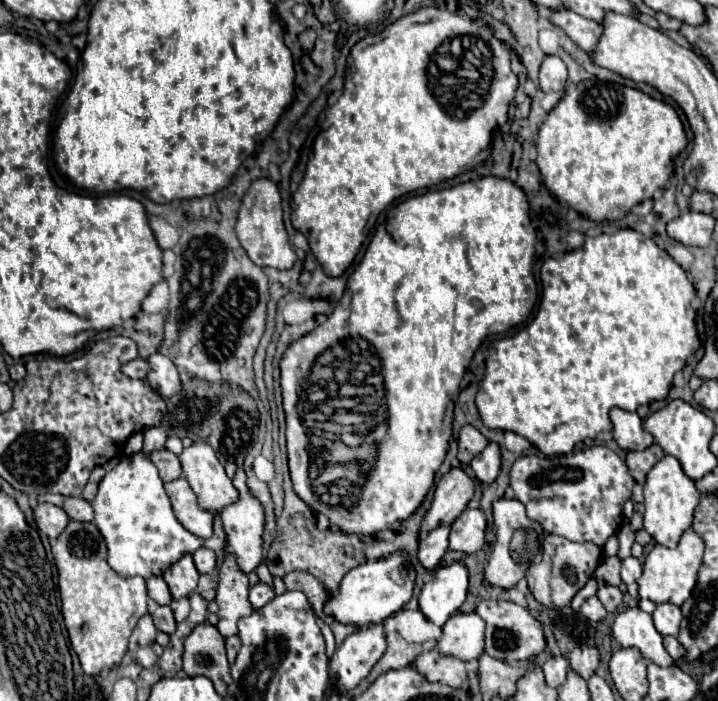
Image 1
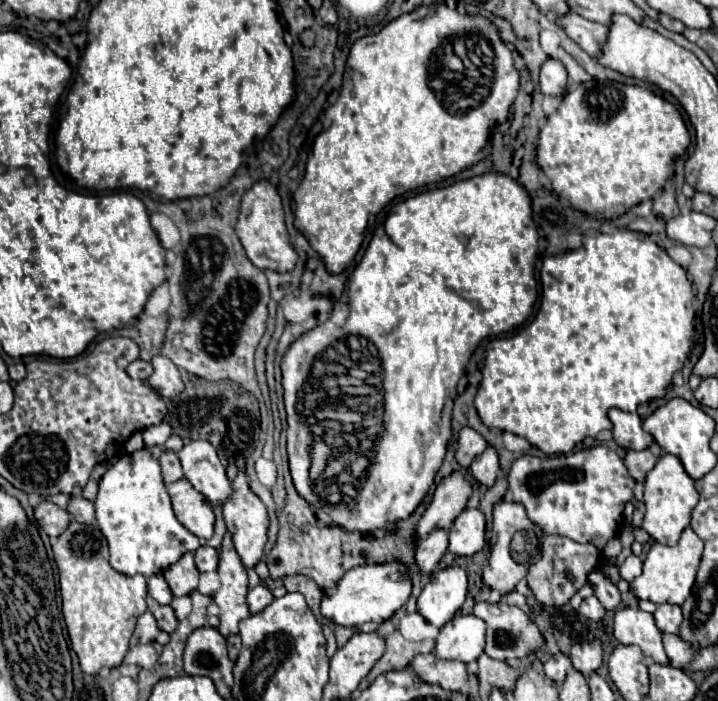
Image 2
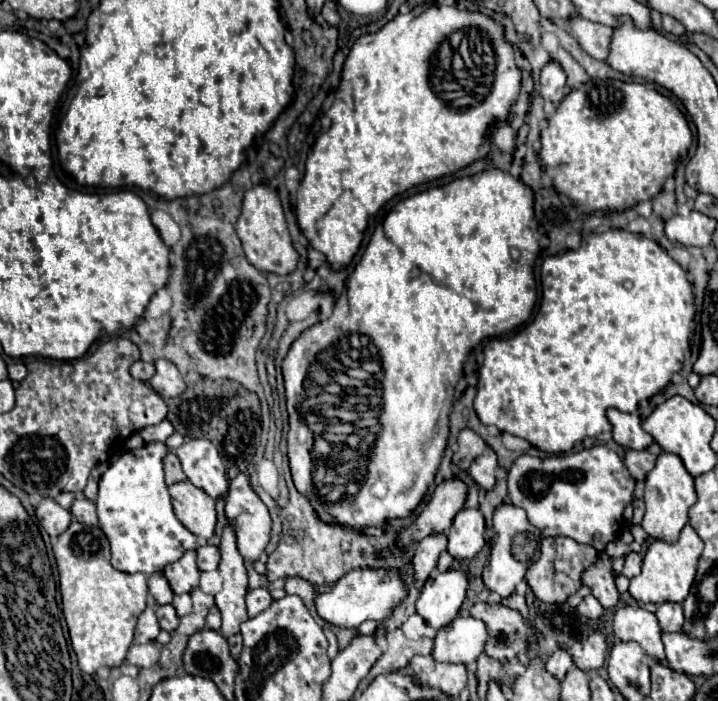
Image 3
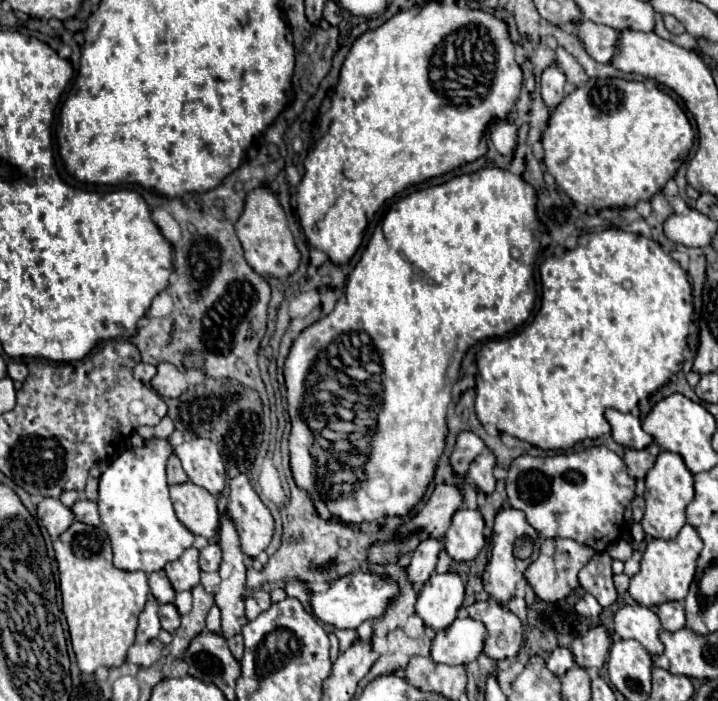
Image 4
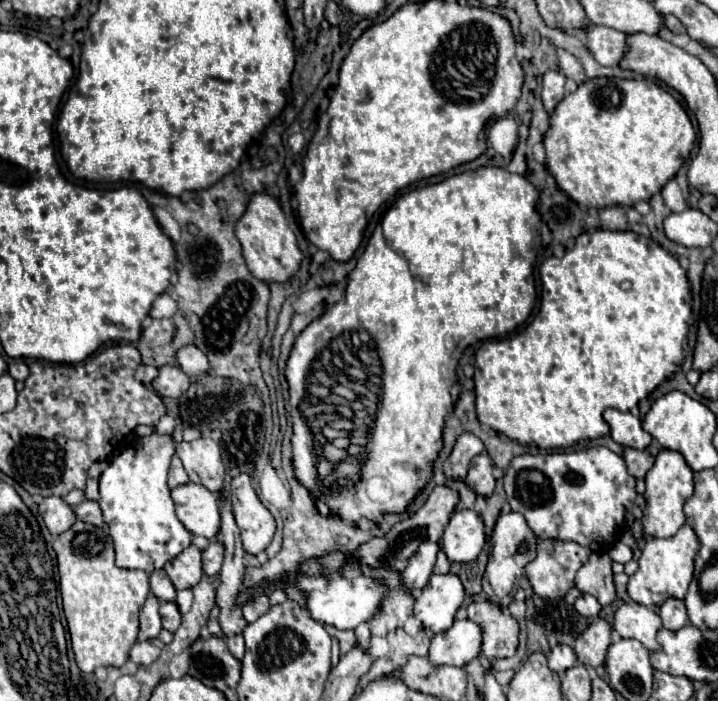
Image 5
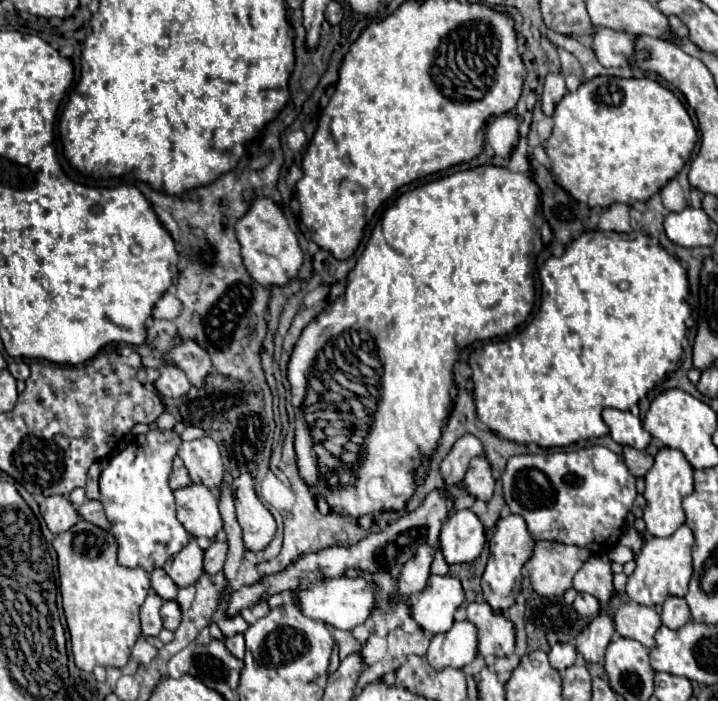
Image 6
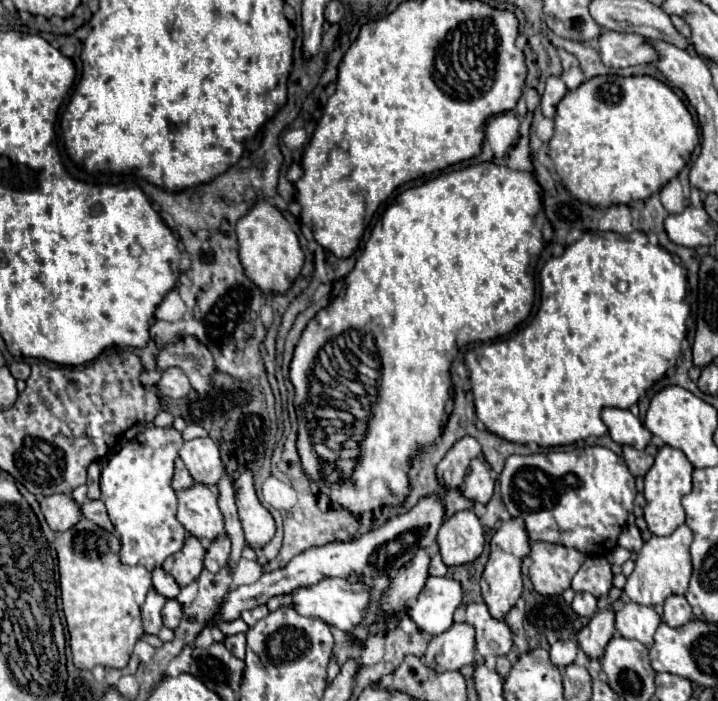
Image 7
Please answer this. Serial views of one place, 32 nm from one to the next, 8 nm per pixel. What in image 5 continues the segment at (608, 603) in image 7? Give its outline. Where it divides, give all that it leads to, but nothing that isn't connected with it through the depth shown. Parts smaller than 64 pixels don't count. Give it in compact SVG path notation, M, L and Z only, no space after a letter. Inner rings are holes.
M598 618L574 640L574 650L582 664L596 668L604 662L610 642L612 642L612 626L604 618Z

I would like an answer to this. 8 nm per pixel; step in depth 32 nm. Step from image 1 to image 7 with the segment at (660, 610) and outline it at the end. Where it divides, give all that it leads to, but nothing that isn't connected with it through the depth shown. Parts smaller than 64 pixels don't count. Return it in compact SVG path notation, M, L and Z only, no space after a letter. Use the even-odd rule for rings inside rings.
M670 596L664 602L664 622L672 624L672 628L678 628L688 620L692 620L692 608L688 600L684 596Z

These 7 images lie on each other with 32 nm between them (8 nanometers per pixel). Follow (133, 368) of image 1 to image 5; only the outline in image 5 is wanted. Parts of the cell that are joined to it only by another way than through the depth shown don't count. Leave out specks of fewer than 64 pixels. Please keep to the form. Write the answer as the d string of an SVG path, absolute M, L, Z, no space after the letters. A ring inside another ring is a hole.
M140 364L138 370L136 370L136 380L140 380L140 382L146 384L146 386L150 386L156 376L158 376L158 370L156 370L154 366L144 366L144 364Z

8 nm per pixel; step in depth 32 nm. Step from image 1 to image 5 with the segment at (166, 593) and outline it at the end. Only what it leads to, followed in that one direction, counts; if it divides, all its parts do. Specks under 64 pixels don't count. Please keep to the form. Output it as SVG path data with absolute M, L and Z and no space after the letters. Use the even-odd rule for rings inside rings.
M156 570L150 574L150 588L162 602L176 600L176 588L164 570Z

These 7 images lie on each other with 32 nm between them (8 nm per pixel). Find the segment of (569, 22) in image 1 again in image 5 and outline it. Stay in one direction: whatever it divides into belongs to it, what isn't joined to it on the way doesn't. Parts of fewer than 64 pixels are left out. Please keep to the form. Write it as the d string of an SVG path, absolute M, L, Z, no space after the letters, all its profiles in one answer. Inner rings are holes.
M588 24L586 36L588 36L588 50L602 66L618 66L622 56L628 52L626 34L614 28Z

